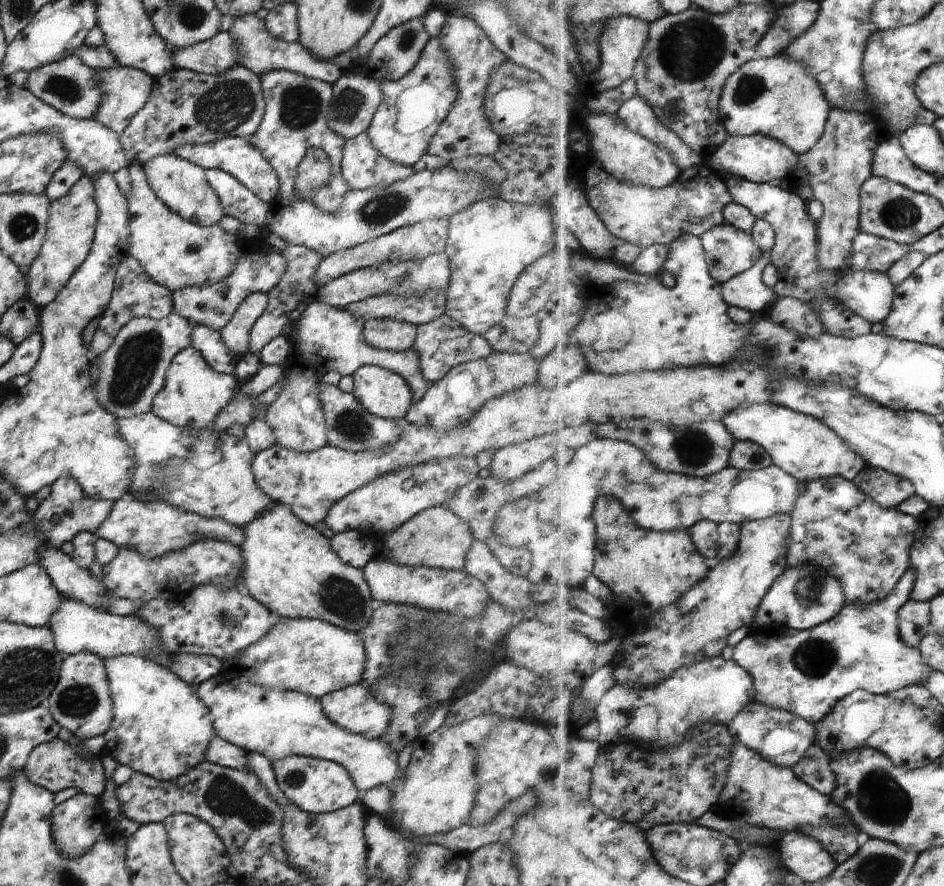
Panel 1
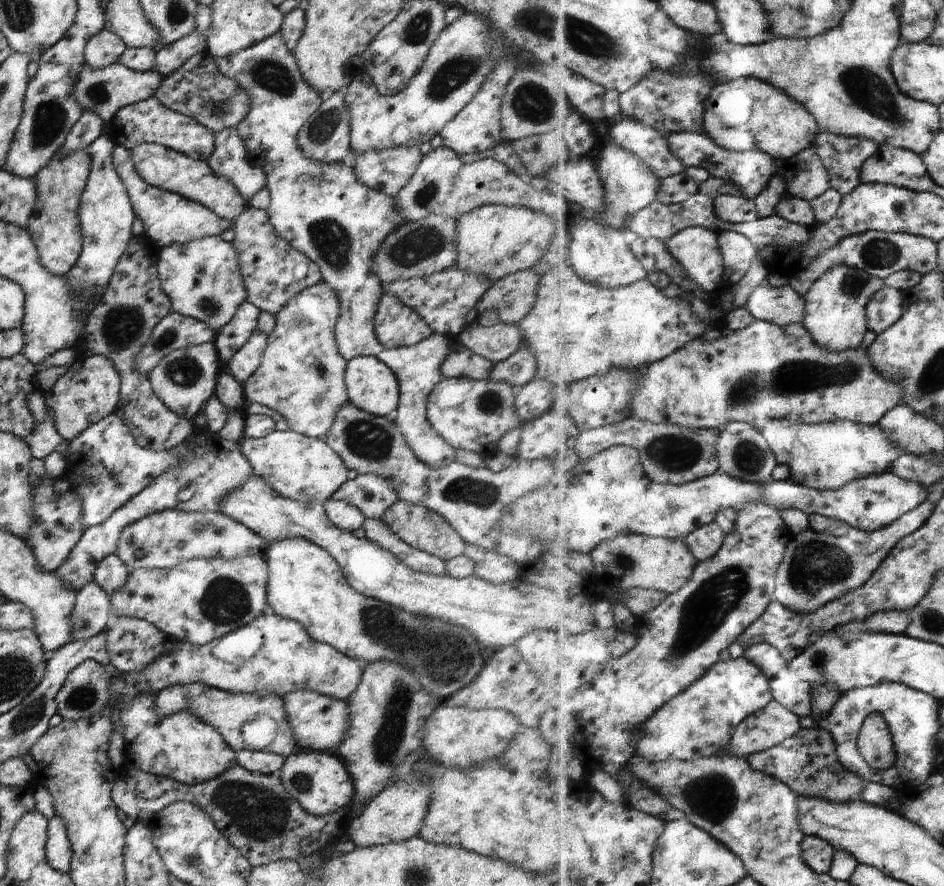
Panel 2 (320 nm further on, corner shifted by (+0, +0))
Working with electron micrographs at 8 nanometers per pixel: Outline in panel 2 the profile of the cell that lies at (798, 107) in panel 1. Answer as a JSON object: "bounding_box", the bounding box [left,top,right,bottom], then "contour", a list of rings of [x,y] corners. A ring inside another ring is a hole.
{"bounding_box":[702,77,819,163],"contour":[[[749,77],[715,84],[705,102],[702,130],[730,151],[759,151],[770,154],[775,162],[781,163],[813,147],[819,128],[816,116],[804,104],[763,79]]]}

